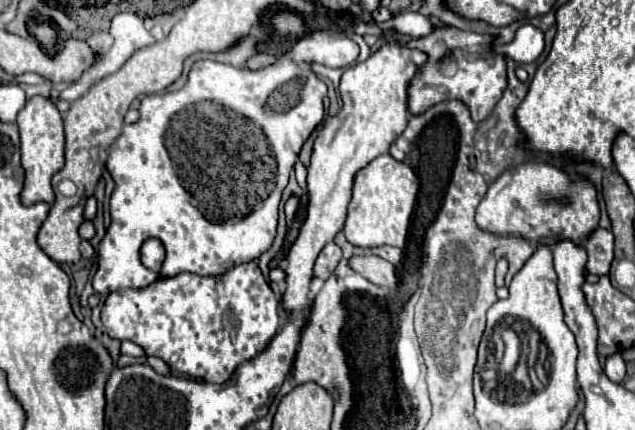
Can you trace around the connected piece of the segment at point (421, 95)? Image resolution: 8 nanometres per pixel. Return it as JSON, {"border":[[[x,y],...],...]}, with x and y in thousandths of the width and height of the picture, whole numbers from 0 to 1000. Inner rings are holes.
{"border":[[[688,63],[679,81],[647,95],[641,105],[657,109],[676,128],[672,151],[657,170],[657,179],[644,198],[644,263],[650,267],[669,258],[688,235],[713,226],[726,230],[739,249],[745,281],[761,281],[786,235],[792,207],[798,202],[792,128],[770,123],[770,109],[776,105],[770,81],[732,77],[710,63]]]}

